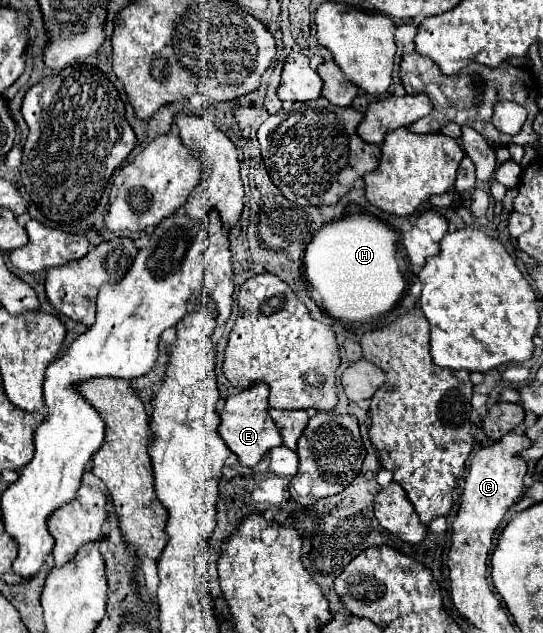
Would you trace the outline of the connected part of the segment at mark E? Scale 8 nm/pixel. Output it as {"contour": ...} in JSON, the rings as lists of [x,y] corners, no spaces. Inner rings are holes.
{"contour":[[[256,383],[250,389],[226,397],[224,409],[220,411],[220,421],[222,421],[218,427],[220,437],[244,467],[258,465],[258,461],[268,453],[268,449],[282,445],[280,431],[272,417],[268,415],[268,385]]]}

